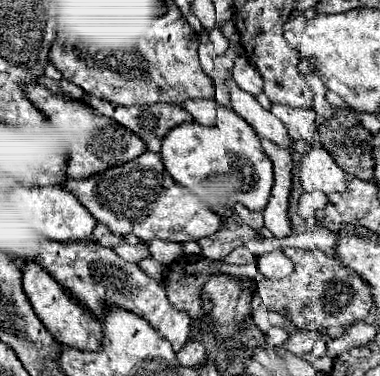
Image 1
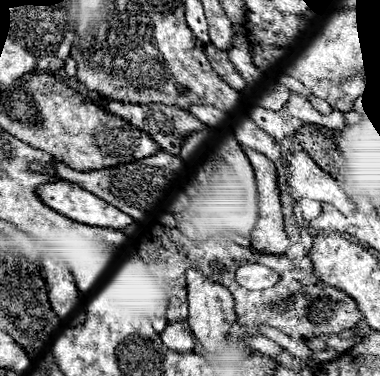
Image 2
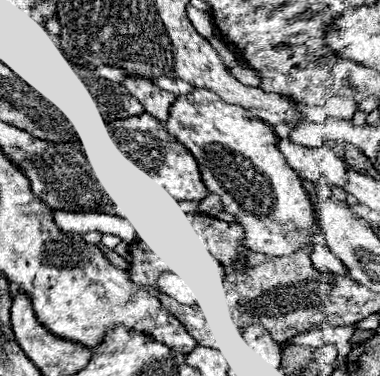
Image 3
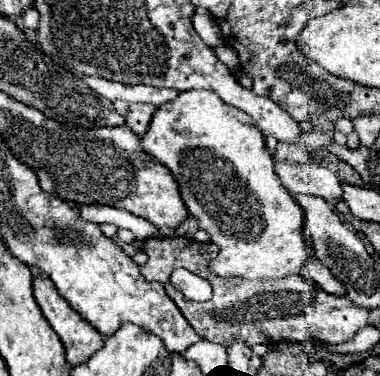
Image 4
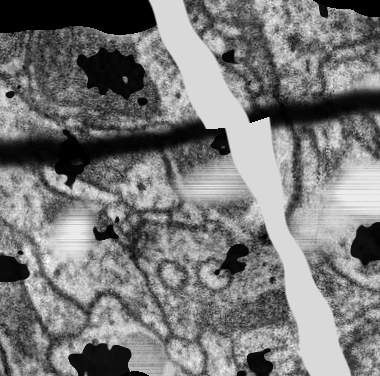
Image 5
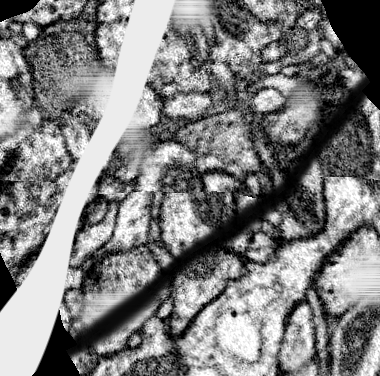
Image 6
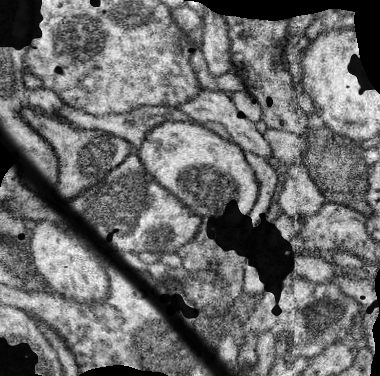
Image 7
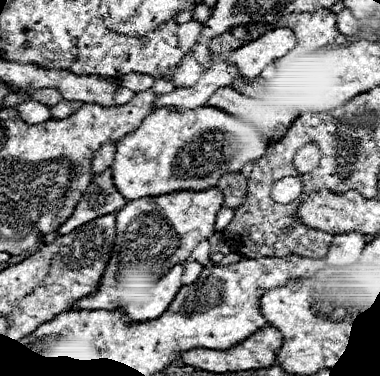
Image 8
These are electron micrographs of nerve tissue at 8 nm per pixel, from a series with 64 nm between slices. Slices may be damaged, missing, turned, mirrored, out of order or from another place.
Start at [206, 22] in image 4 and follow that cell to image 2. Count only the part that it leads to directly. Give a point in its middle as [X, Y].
[194, 12]

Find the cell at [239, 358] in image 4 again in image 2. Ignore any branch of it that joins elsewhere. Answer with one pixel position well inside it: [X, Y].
[211, 312]

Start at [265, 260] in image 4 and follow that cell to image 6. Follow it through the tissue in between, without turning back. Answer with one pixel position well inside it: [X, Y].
[196, 211]

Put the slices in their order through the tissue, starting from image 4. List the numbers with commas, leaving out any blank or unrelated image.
4, 3, 5, 8, 2, 1, 7, 6

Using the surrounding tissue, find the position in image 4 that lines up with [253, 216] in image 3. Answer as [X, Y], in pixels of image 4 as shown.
[237, 235]

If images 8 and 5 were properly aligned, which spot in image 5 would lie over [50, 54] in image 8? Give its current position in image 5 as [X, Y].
[274, 22]

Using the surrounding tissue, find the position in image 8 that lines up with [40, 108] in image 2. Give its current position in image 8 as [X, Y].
[26, 295]

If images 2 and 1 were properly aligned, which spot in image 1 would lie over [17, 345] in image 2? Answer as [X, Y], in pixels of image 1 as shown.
[5, 346]

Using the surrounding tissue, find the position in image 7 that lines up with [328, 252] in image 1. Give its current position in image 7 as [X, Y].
[309, 277]

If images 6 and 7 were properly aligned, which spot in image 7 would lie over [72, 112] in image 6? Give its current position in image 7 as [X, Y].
[299, 151]

